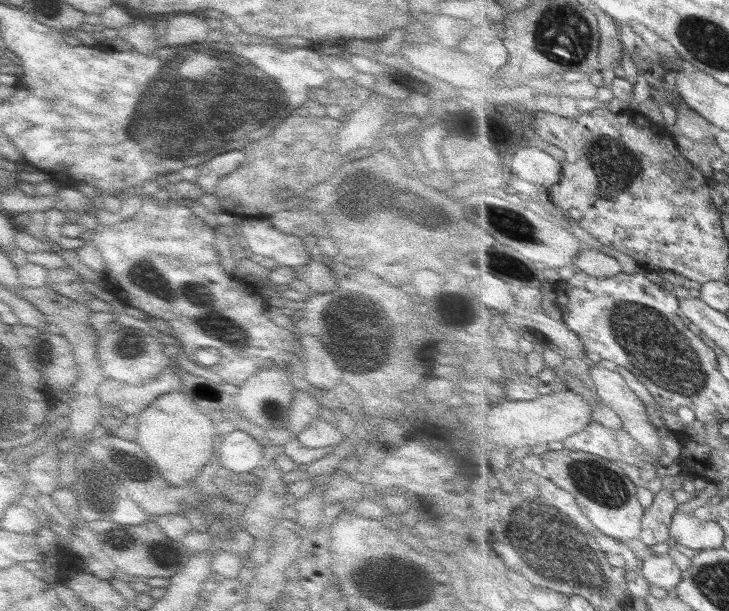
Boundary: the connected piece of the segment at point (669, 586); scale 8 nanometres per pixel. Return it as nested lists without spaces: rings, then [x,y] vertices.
[[[658,554],[645,558],[642,571],[643,578],[646,578],[650,584],[664,588],[670,594],[676,594],[685,572],[672,556]]]

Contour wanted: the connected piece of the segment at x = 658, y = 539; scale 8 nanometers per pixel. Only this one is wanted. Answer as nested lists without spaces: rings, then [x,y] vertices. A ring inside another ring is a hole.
[[[666,486],[666,490],[660,491],[654,497],[651,506],[646,509],[643,520],[644,530],[640,540],[648,547],[672,540],[671,528],[678,506],[672,488]]]

